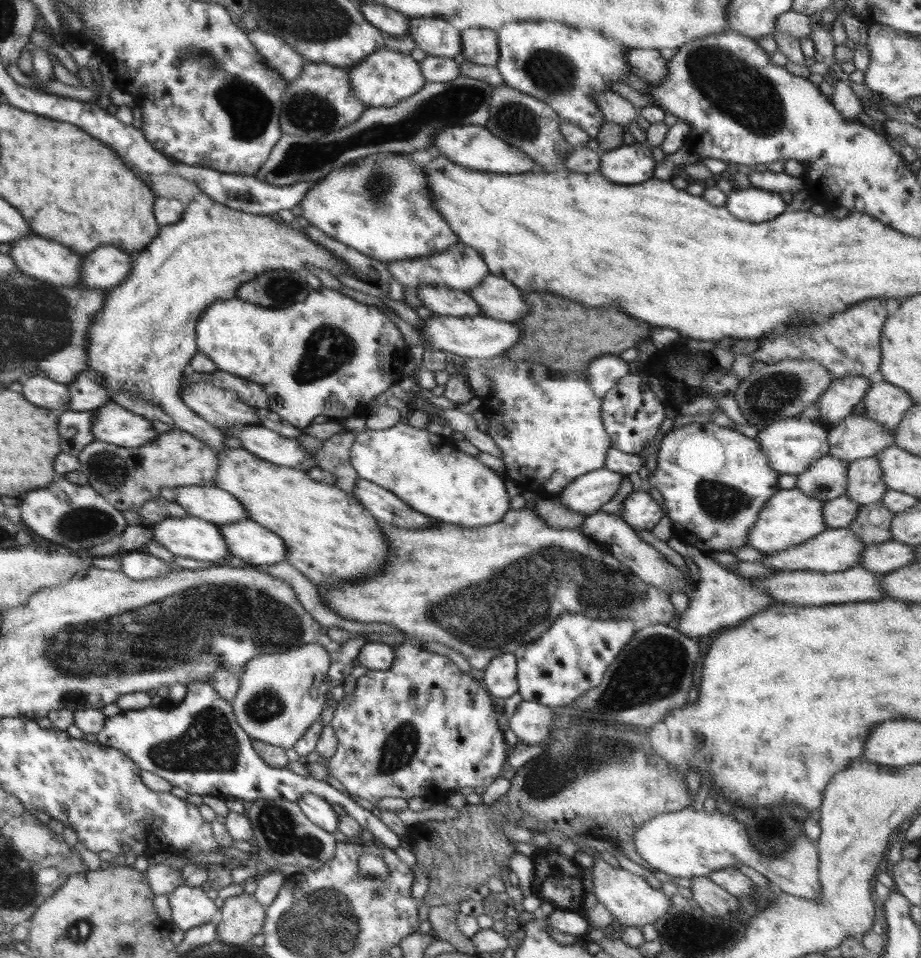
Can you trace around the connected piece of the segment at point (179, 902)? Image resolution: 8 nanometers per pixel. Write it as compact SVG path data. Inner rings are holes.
M182 884L166 895L170 901L170 922L174 927L187 931L218 917L219 909L206 893L200 886Z

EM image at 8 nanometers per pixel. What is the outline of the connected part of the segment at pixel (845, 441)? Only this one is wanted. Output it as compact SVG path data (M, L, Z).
M859 412L830 427L827 439L828 455L844 461L855 461L874 457L876 453L894 445L895 433Z

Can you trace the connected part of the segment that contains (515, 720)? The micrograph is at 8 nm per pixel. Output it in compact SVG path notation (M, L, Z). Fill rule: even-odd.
M523 701L509 719L509 728L517 740L529 745L541 743L549 734L555 708L539 702Z

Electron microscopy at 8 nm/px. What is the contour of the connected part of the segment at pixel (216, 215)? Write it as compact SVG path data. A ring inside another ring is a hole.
M201 191L185 208L182 218L171 225L160 227L156 242L152 241L139 253L133 262L132 272L123 283L108 290L106 304L90 326L90 348L88 348L88 369L103 374L108 396L112 399L119 392L145 398L164 411L180 430L199 438L216 452L225 451L222 429L196 415L181 399L181 379L192 357L199 351L196 346L195 324L213 302L230 300L240 286L254 280L267 270L290 270L304 274L317 267L327 270L333 276L352 276L343 258L337 258L331 250L316 244L301 229L294 229L283 220L278 222L266 215L254 215L233 210L214 201Z

